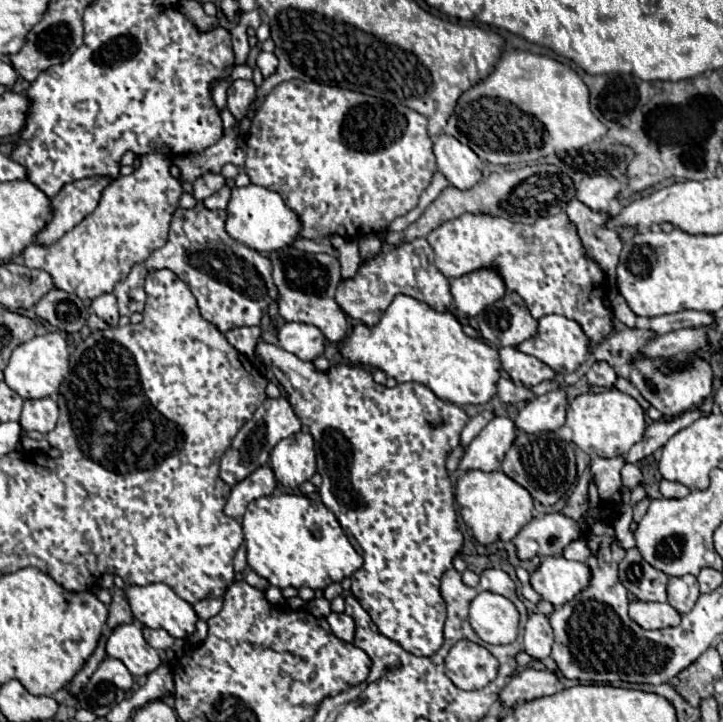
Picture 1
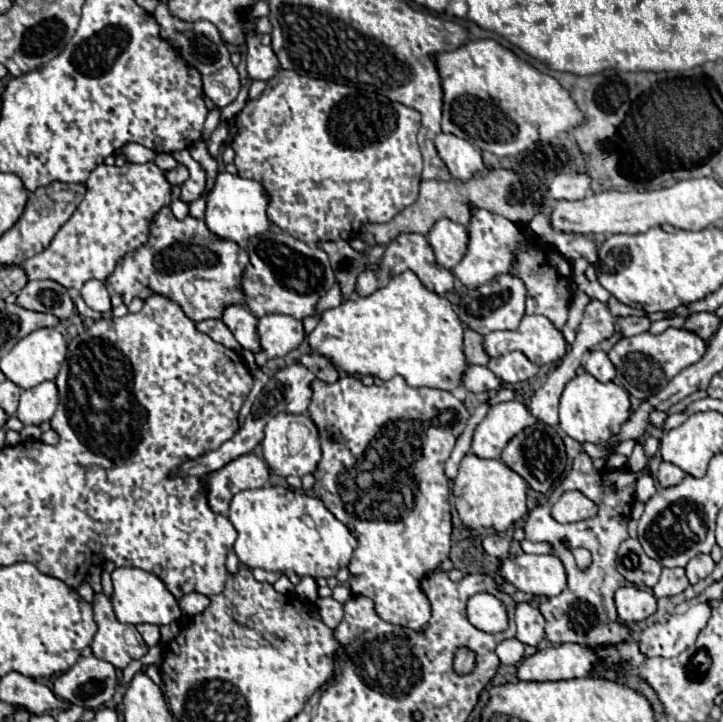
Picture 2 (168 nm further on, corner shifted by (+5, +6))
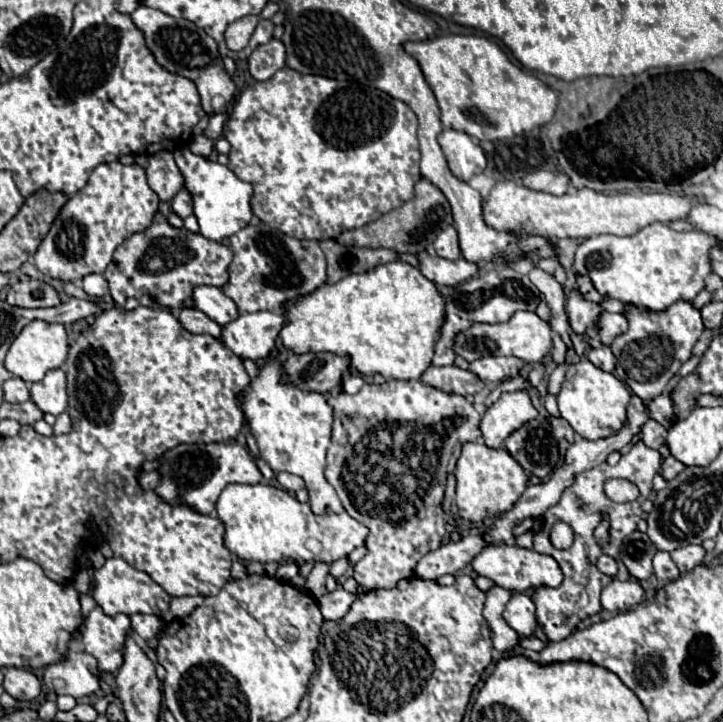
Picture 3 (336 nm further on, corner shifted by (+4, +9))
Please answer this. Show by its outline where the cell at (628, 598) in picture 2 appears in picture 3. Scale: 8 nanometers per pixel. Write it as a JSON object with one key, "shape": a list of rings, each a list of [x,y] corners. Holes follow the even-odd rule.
{"shape":[[[613,580],[601,592],[601,606],[605,606],[605,610],[609,612],[627,612],[639,606],[643,598],[645,598],[645,590],[637,580],[627,580],[627,582]]]}

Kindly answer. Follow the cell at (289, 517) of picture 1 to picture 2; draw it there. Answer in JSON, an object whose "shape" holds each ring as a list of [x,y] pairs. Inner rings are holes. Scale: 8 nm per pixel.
{"shape":[[[262,487],[240,491],[230,501],[230,523],[238,531],[234,551],[250,569],[294,571],[304,577],[334,577],[338,569],[348,567],[356,549],[356,537],[340,523],[318,497],[284,487]]]}

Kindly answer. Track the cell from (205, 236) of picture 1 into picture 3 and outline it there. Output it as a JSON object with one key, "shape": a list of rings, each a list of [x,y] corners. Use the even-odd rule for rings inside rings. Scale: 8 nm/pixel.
{"shape":[[[157,212],[147,230],[129,236],[115,250],[113,260],[103,276],[109,282],[109,294],[117,306],[123,306],[129,296],[141,298],[143,294],[149,294],[159,306],[179,312],[195,306],[191,292],[197,286],[205,284],[223,288],[223,284],[227,284],[227,268],[231,260],[233,252],[227,248],[227,244],[207,240],[203,234],[187,232],[187,228],[175,228],[161,212]]]}

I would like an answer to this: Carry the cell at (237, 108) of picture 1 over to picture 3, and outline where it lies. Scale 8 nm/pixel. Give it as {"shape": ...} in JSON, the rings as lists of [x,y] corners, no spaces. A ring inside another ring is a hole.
{"shape":[[[139,6],[131,18],[143,30],[143,34],[147,38],[147,46],[151,48],[157,62],[163,68],[167,68],[169,72],[181,74],[195,82],[205,112],[209,112],[209,114],[215,112],[211,106],[213,96],[223,96],[225,100],[233,98],[235,82],[223,66],[223,58],[219,56],[219,48],[217,48],[215,40],[211,36],[207,36],[207,32],[203,32],[203,28],[195,26],[189,20],[175,20],[163,12],[155,12],[153,8],[143,8],[143,6]]]}

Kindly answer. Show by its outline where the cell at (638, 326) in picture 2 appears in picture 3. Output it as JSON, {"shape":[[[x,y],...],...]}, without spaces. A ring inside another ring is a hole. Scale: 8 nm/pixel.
{"shape":[[[601,312],[599,316],[599,336],[601,336],[601,342],[603,344],[611,344],[611,340],[619,334],[623,334],[627,330],[627,316],[623,314],[611,314],[611,312]]]}

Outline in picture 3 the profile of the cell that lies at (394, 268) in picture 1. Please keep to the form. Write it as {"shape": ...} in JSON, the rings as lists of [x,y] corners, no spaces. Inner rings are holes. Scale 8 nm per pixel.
{"shape":[[[425,250],[417,254],[417,260],[419,260],[421,274],[437,286],[455,286],[479,272],[477,264],[473,262],[467,262],[463,258],[451,262],[439,256],[429,256]]]}

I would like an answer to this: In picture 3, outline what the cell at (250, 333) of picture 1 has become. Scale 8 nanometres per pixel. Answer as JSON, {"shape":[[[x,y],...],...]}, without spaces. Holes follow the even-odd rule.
{"shape":[[[185,308],[185,310],[181,310],[179,320],[181,320],[183,328],[187,328],[193,334],[211,334],[211,336],[219,338],[221,326],[215,320],[211,320],[205,312],[199,312],[197,308]]]}

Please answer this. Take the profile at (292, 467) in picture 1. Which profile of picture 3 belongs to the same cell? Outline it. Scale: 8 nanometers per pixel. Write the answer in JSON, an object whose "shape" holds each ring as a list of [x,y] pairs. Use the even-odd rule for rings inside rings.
{"shape":[[[263,360],[259,362],[259,376],[251,380],[239,404],[249,420],[249,428],[257,440],[261,458],[275,470],[275,472],[289,472],[297,474],[305,480],[309,488],[309,504],[315,514],[327,512],[346,512],[331,488],[331,484],[323,476],[325,468],[325,452],[331,438],[331,424],[333,424],[333,408],[327,404],[329,396],[335,396],[339,388],[317,394],[317,392],[303,392],[293,384],[279,384],[283,368],[277,360]]]}

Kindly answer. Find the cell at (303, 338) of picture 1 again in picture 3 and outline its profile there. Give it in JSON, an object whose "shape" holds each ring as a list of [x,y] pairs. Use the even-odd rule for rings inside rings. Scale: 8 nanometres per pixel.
{"shape":[[[283,312],[241,314],[237,320],[223,326],[221,340],[239,358],[267,358],[279,340],[279,332],[287,322]]]}

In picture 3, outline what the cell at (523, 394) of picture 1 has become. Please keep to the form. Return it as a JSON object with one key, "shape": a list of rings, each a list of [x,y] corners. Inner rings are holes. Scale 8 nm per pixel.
{"shape":[[[455,364],[427,368],[427,372],[421,376],[421,382],[461,396],[477,394],[485,388],[485,382],[479,380],[479,376],[475,376],[471,370],[457,368]]]}

